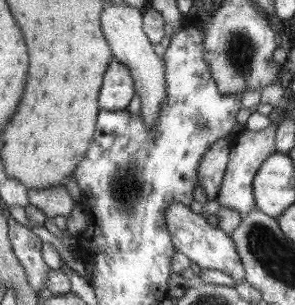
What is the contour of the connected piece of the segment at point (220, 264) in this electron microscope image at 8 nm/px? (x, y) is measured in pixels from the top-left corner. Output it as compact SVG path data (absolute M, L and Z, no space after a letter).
M173 203L166 213L166 223L171 239L179 253L183 253L193 263L202 269L219 270L231 276L235 281L244 281L246 267L231 236L219 228L215 228L204 219L201 214L194 213L183 203Z

